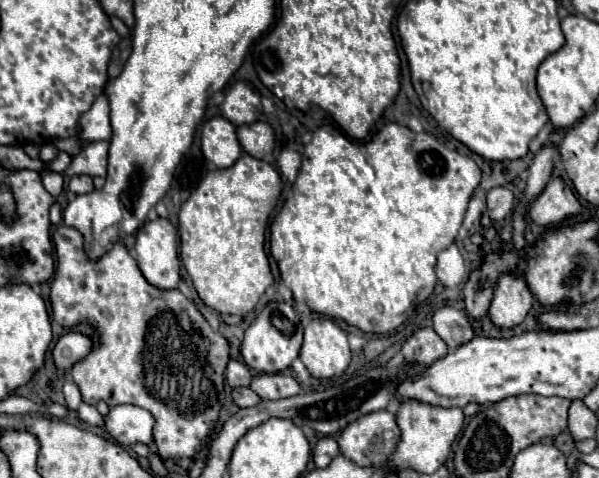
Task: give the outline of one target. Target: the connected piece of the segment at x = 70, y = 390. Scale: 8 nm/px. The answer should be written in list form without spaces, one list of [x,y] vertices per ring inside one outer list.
[[[70,379],[64,383],[64,399],[66,399],[66,405],[68,405],[70,411],[76,411],[80,407],[80,403],[82,403],[80,391],[78,391],[78,387]]]

